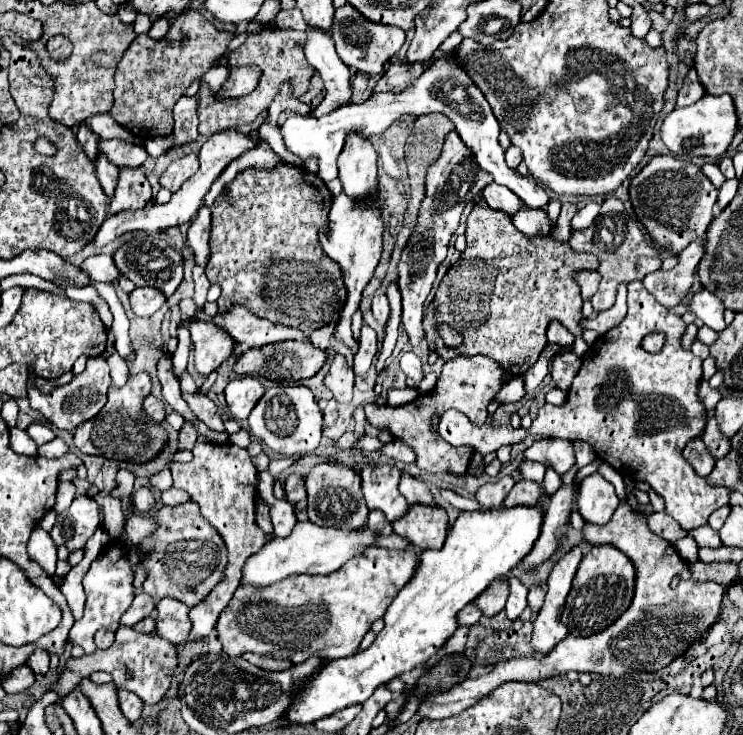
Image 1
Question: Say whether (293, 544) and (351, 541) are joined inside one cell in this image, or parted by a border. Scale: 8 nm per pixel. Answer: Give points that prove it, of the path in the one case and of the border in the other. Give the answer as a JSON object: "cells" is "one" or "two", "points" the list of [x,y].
{"cells":"one","points":[[309,549]]}

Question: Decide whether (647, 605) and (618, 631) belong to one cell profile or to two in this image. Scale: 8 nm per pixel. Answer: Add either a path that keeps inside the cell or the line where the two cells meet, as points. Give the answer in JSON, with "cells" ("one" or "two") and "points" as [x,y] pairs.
{"cells":"one","points":[[633,613]]}

